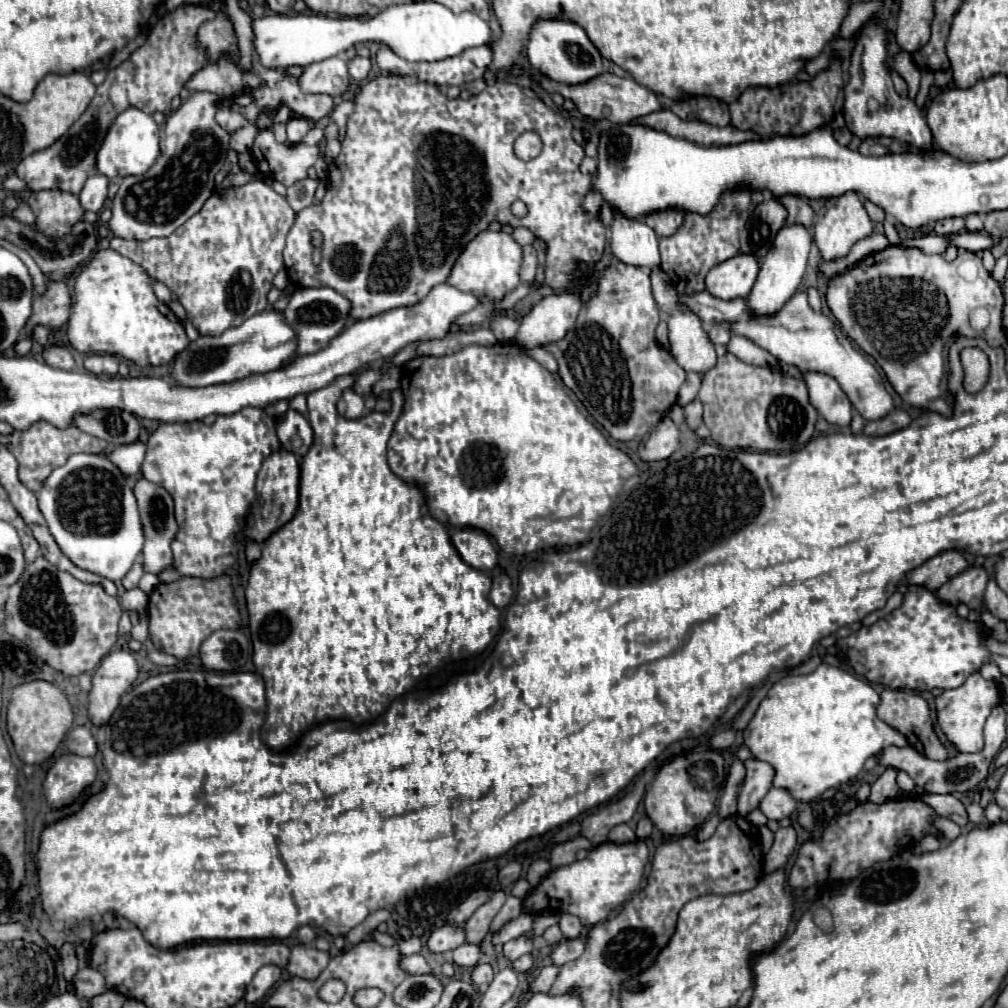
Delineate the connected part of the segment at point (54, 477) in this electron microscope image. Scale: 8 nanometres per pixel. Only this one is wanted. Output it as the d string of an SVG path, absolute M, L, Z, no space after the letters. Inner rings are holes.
M86 453L72 455L66 465L54 469L52 475L44 481L44 487L38 493L38 503L58 547L80 569L102 575L110 581L120 581L130 571L130 567L134 565L136 557L142 551L144 533L142 533L136 497L124 485L124 475L104 455L86 455Z

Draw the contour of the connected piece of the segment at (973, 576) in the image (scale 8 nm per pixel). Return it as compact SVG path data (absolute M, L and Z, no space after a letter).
M970 565L962 573L954 575L946 585L942 585L938 589L938 597L946 603L952 603L952 605L966 603L970 609L980 611L986 583L988 583L986 569L978 565Z

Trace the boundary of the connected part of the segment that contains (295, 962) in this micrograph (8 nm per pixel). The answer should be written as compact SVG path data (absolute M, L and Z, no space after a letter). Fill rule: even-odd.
M294 945L286 971L302 979L316 979L328 965L328 961L330 961L328 951L318 951L316 947L306 945Z

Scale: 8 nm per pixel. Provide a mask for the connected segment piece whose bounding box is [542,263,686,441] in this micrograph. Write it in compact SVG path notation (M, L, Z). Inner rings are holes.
M614 263L604 269L596 293L582 305L582 311L576 319L576 325L566 333L562 341L554 345L542 345L550 351L558 365L560 377L568 389L576 393L576 397L584 403L588 413L604 425L604 429L616 441L632 441L642 439L678 397L678 389L686 379L686 371L674 361L674 357L662 349L656 341L656 327L660 323L660 309L652 297L650 275L640 271L638 267Z

